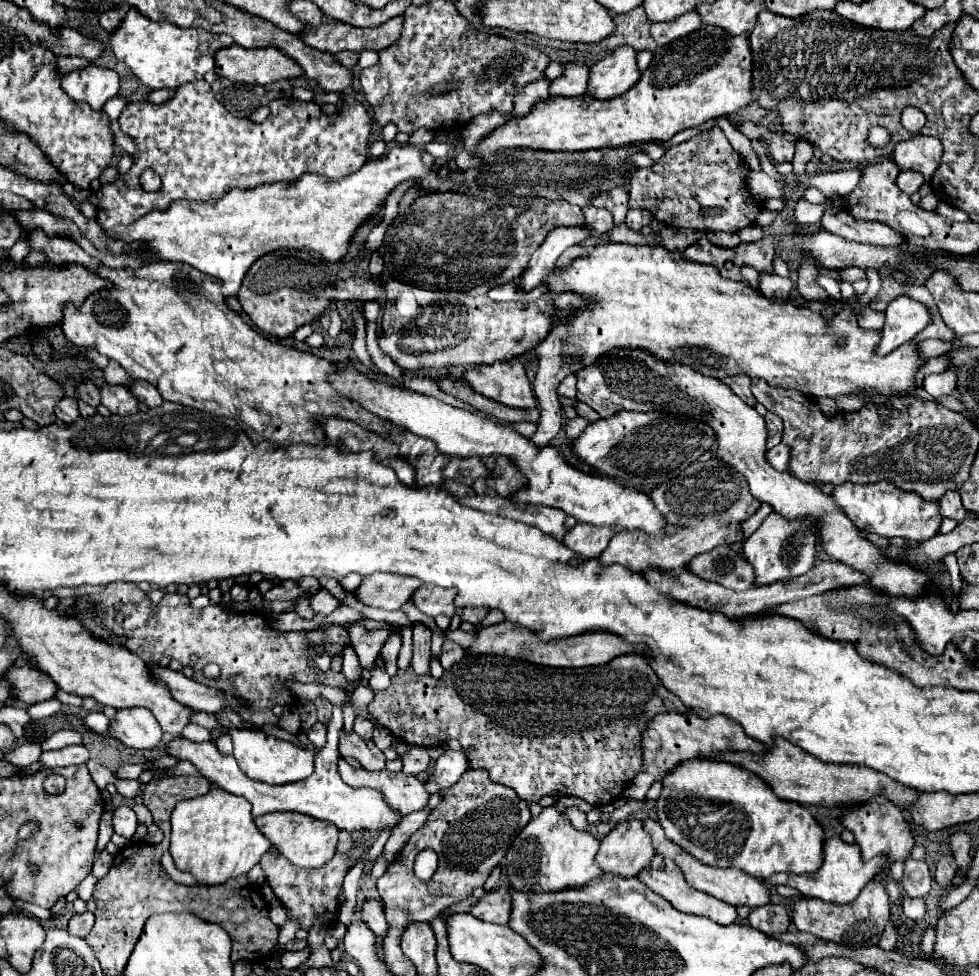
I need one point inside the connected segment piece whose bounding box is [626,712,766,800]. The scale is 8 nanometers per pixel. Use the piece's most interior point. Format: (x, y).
(670, 738)

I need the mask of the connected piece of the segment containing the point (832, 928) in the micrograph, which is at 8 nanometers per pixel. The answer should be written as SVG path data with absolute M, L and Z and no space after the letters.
M870 880L866 888L862 888L860 896L852 904L846 904L846 906L828 904L818 898L800 898L792 906L792 922L796 924L798 930L810 932L822 940L838 942L848 948L876 946L888 920L890 920L890 900L888 900L884 886L876 880Z

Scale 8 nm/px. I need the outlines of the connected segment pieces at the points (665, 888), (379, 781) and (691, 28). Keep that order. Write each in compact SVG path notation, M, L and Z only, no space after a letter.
M660 854L654 856L652 860L652 866L646 868L644 872L640 872L638 876L648 888L652 888L656 894L660 894L662 898L666 898L676 910L680 912L686 912L686 914L696 914L696 916L706 916L718 924L732 924L736 922L736 908L722 902L722 900L714 900L714 896L706 896L702 892L694 892L694 888L690 888L686 884L686 878L682 876L682 872L678 872L678 866L674 864L674 860L670 858L664 858Z
M340 760L338 764L340 776L346 784L358 788L358 786L366 786L366 788L376 788L380 790L388 804L392 808L396 808L402 816L410 814L410 812L418 812L424 810L428 806L428 792L424 788L424 782L418 780L416 776L408 776L404 772L366 772L366 770L352 770L352 766L348 766L348 762Z
M688 12L686 16L678 16L678 20L654 22L650 32L658 42L658 46L664 46L664 44L670 44L672 40L678 40L680 36L696 32L696 28L702 28L702 20L696 12Z

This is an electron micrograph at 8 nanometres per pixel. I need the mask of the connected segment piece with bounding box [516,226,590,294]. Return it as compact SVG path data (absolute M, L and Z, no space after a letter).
M574 226L574 228L556 228L552 230L546 240L540 244L540 248L532 254L526 270L522 272L518 284L516 284L516 294L528 294L532 288L540 286L546 276L554 270L558 256L568 248L584 238L588 238L588 228L586 226Z

